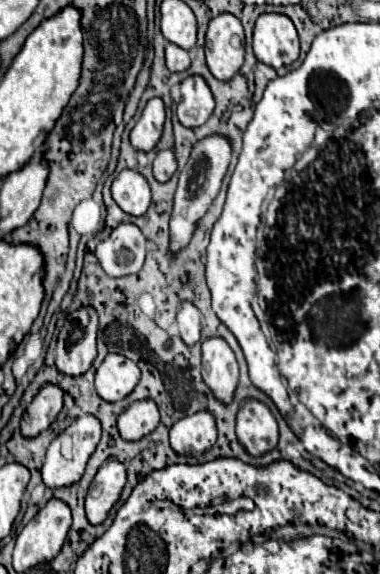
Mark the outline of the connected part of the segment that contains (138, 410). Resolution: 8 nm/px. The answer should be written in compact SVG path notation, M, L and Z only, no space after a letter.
M144 398L132 402L126 410L118 414L116 426L124 440L140 440L160 424L158 406L154 400Z

